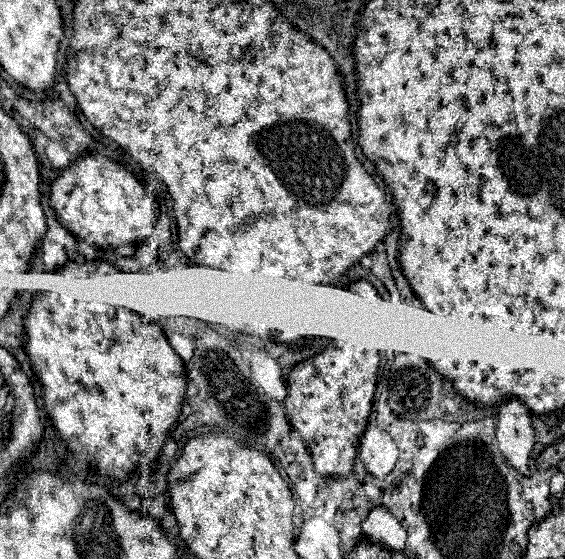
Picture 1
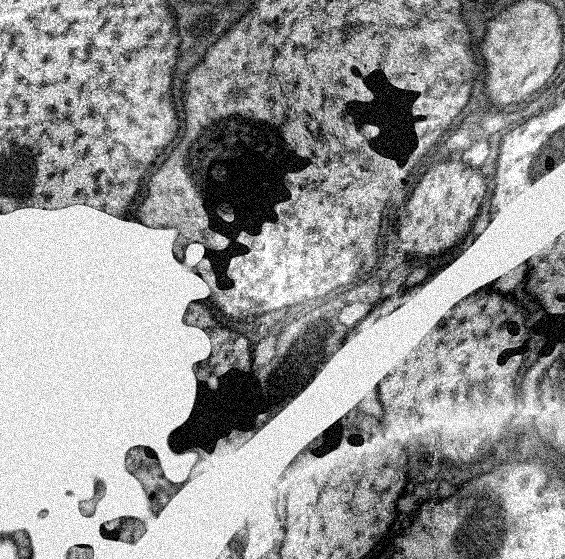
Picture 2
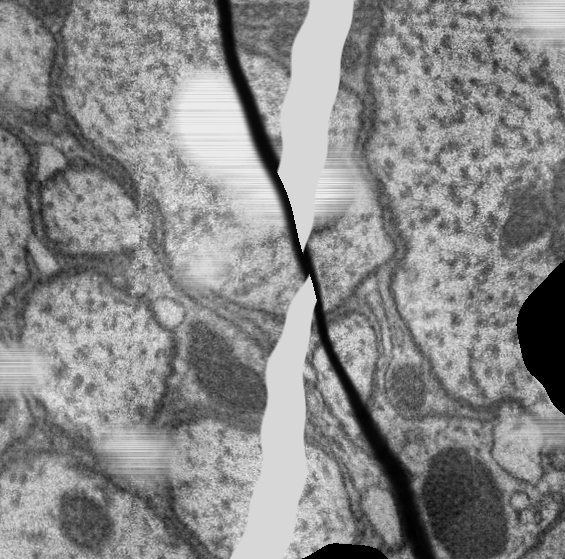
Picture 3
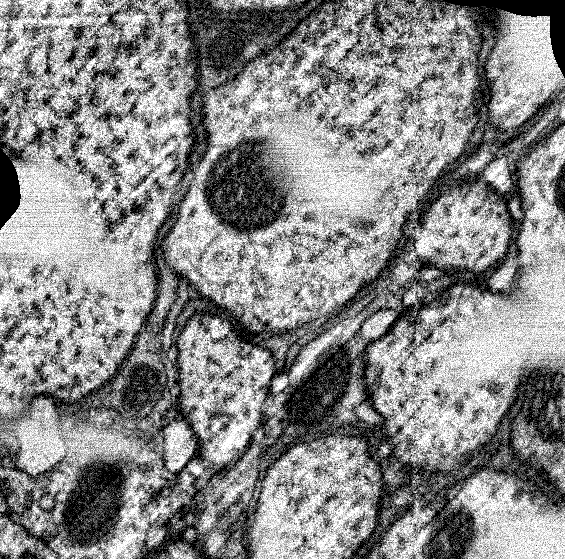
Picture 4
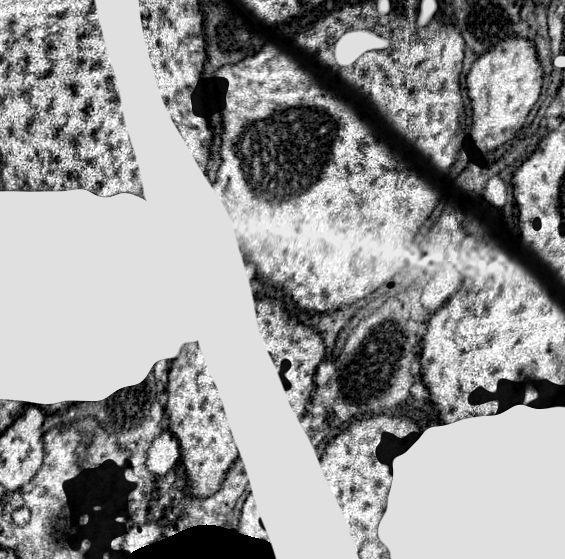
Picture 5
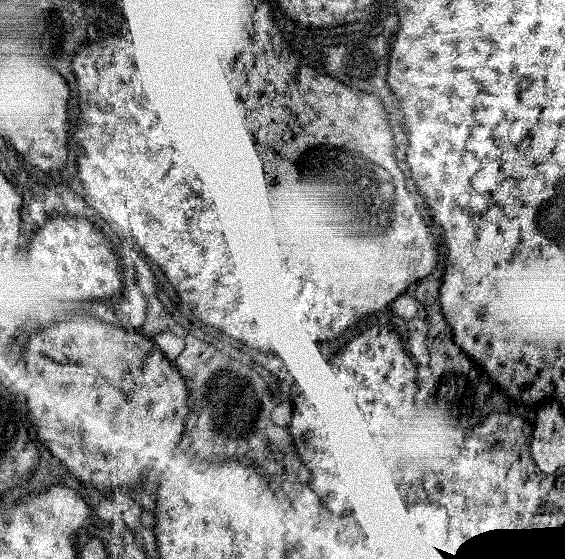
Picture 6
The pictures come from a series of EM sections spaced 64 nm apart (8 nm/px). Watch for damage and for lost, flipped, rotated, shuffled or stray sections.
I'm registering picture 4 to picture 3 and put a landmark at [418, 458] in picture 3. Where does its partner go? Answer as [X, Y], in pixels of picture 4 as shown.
[135, 447]

